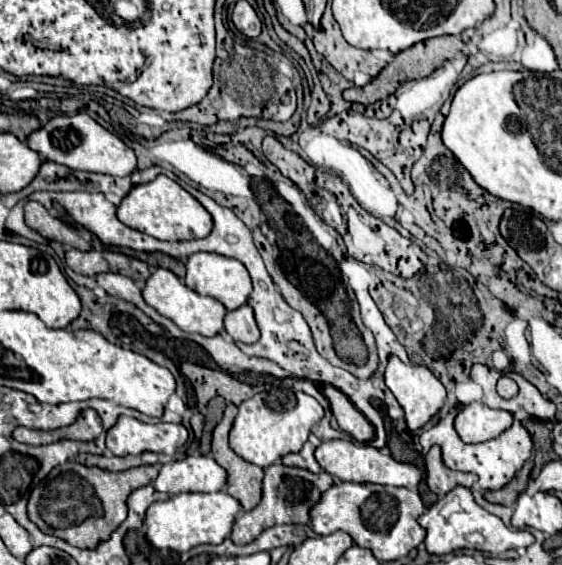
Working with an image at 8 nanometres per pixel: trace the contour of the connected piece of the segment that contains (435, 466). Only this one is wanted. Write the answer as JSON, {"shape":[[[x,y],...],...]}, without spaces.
{"shape":[[[432,446],[428,450],[428,454],[426,454],[426,484],[434,494],[444,496],[456,486],[470,488],[474,482],[476,482],[476,474],[454,472],[454,470],[446,468],[442,458],[440,458],[438,446]]]}

